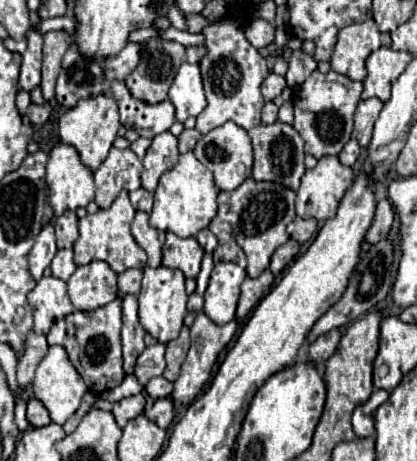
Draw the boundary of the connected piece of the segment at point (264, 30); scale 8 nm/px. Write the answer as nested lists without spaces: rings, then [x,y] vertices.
[[[251,18],[249,24],[245,26],[245,38],[255,46],[255,48],[265,48],[269,42],[275,38],[275,28],[261,20],[261,18]]]

